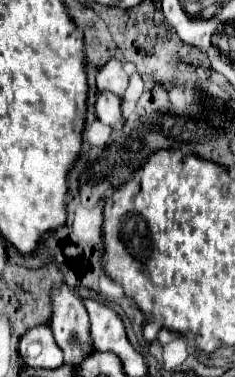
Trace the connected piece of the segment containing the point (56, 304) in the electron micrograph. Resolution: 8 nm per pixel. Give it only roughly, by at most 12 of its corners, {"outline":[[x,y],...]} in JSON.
{"outline":[[65,283],[51,289],[51,329],[65,355],[91,355],[89,315]]}

